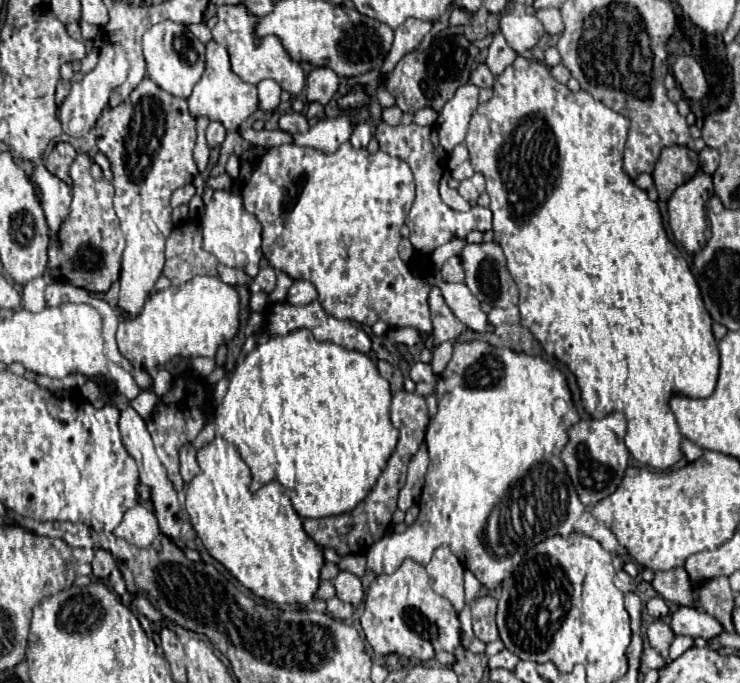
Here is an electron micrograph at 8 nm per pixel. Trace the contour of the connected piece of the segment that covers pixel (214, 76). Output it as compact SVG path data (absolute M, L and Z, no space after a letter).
M208 42L206 44L206 70L204 70L200 82L194 86L194 92L190 94L188 104L190 104L190 114L192 116L204 114L210 120L220 122L226 128L226 132L234 132L234 130L240 128L240 124L248 116L252 116L258 110L260 100L258 100L256 86L240 80L240 76L236 76L232 72L226 48L222 48L216 42Z

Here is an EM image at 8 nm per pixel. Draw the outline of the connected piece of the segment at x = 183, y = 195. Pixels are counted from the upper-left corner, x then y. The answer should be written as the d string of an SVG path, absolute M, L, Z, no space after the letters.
M186 184L184 188L178 188L174 194L172 194L172 206L182 206L182 204L188 204L190 198L196 194L196 186L194 184Z

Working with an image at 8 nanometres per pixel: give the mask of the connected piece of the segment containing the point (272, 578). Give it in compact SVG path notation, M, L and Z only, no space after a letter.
M216 436L214 442L198 450L198 466L202 474L196 476L186 490L186 512L198 538L212 558L216 558L242 586L254 596L276 604L310 604L320 588L320 570L324 566L324 550L304 532L302 518L284 494L278 482L262 486L258 492L250 492L250 470L232 444Z

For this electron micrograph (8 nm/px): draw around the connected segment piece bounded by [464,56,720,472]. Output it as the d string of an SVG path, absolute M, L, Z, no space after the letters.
M522 56L516 58L512 66L508 66L494 80L492 98L486 104L480 104L470 120L470 128L464 140L464 146L470 150L470 162L476 172L486 176L486 192L490 196L490 210L494 214L494 240L502 246L504 256L508 260L508 270L518 284L520 290L520 324L528 328L542 348L562 360L574 374L582 392L582 404L592 418L604 418L612 412L624 412L628 420L628 434L624 438L628 452L640 464L666 472L676 462L684 458L682 454L682 434L674 434L674 414L670 410L672 396L686 398L708 398L714 394L718 370L720 370L720 352L716 338L712 334L712 318L704 308L704 300L700 296L700 288L690 272L690 266L682 252L668 240L668 234L662 224L660 208L654 200L648 198L644 190L640 190L622 168L622 152L628 136L628 118L610 110L600 100L596 100L590 92L578 90L570 92L566 84L556 82L548 68L540 62L530 62Z

